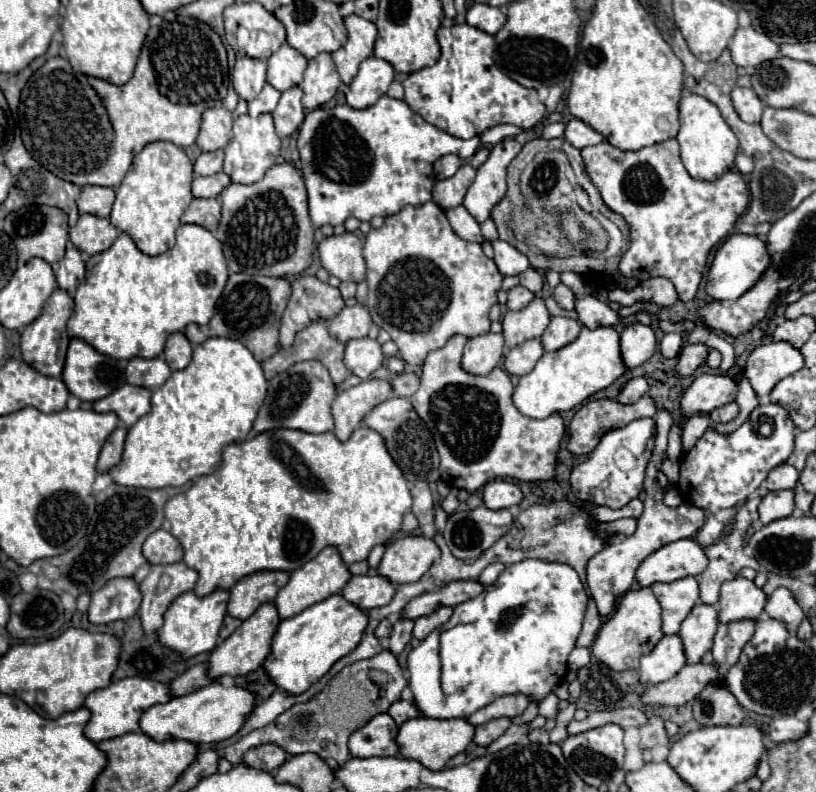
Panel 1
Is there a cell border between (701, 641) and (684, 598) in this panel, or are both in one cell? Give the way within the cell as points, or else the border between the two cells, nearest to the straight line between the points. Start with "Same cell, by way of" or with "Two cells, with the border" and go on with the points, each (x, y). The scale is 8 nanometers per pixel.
Two cells, with the border (678, 635), (682, 622), (684, 622), (684, 620), (688, 617), (688, 614), (692, 611), (692, 608), (694, 608), (696, 604)

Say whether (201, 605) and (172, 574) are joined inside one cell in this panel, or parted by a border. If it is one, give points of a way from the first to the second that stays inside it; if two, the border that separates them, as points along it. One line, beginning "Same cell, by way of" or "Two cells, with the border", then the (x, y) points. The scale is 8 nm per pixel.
Two cells, with the border (157, 632), (164, 625), (164, 614), (167, 614), (172, 602), (175, 602), (176, 598), (179, 598), (184, 592), (194, 591)

